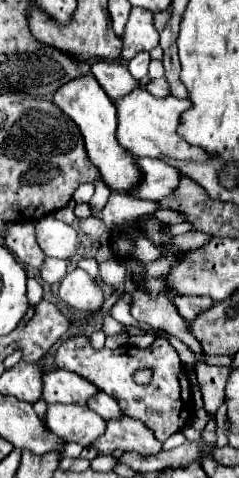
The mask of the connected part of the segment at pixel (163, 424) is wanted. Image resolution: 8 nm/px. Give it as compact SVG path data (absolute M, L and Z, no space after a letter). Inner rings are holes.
M69 336L65 342L59 344L55 352L55 366L75 372L95 384L99 390L115 398L119 408L125 416L141 420L155 436L155 440L165 442L171 434L179 432L185 426L185 396L183 390L189 390L191 382L187 378L185 366L179 360L177 350L163 338L157 338L149 348L141 350L131 344L125 344L121 348L109 350L95 350L87 336ZM139 368L151 368L153 380L147 386L135 384L133 372Z

